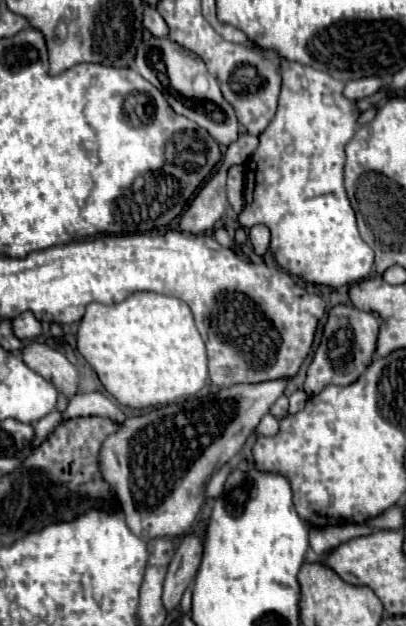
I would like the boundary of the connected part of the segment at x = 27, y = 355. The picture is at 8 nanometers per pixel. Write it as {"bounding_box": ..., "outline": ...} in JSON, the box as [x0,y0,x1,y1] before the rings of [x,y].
{"bounding_box":[21,342,79,396],"outline":[[[27,342],[21,348],[23,362],[45,380],[51,380],[63,394],[73,396],[79,392],[79,376],[75,366],[65,358],[63,352],[41,342]]]}

